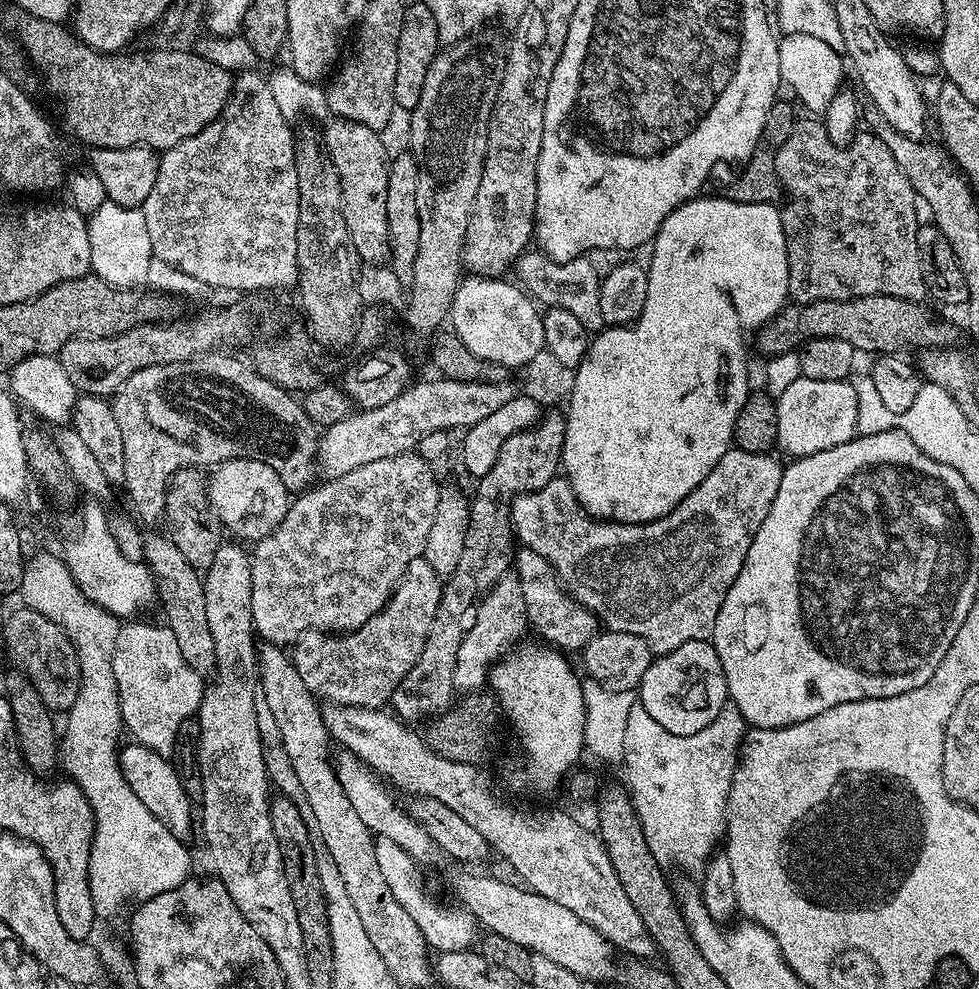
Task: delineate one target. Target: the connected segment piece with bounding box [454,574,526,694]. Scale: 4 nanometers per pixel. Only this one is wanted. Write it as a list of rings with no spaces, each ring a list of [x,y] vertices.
[[[505,574],[484,595],[480,605],[476,607],[476,617],[474,626],[470,626],[470,634],[462,638],[462,647],[458,649],[458,662],[454,666],[455,691],[472,694],[483,689],[480,687],[489,683],[494,665],[521,639],[519,636],[524,628],[526,629],[526,613],[520,579],[514,574]]]

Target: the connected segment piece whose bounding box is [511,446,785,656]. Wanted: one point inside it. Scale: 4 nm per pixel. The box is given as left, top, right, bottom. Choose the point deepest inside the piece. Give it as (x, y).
(664, 582)

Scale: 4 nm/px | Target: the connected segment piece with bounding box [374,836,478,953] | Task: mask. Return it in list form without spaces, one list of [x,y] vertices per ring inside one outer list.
[[[376,836],[375,842],[374,854],[378,858],[378,870],[382,870],[382,879],[385,880],[386,886],[390,886],[390,894],[394,894],[398,906],[402,906],[402,910],[406,910],[406,914],[414,918],[414,926],[422,930],[424,940],[427,941],[429,947],[437,953],[463,952],[471,949],[472,939],[475,938],[476,932],[478,933],[476,921],[459,907],[447,908],[446,905],[439,904],[424,889],[424,884],[420,881],[419,874],[416,873],[417,861],[412,860],[410,854],[402,850],[402,846],[397,846],[395,842],[390,842],[390,838],[381,836]]]

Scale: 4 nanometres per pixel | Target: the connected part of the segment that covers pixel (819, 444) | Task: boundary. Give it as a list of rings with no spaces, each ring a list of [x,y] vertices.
[[[801,376],[782,391],[775,401],[777,408],[776,444],[789,452],[789,457],[809,456],[857,435],[858,394],[855,383],[848,380],[815,380]]]

